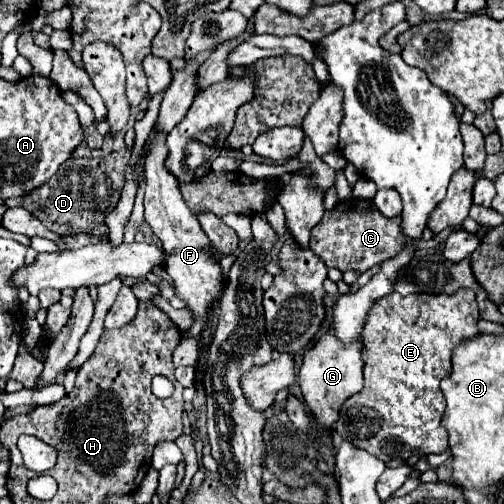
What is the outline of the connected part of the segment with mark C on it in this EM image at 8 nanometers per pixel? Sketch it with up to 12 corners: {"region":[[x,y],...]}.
{"region":[[331,212],[309,248],[329,266],[365,272],[407,244],[401,216]]}

